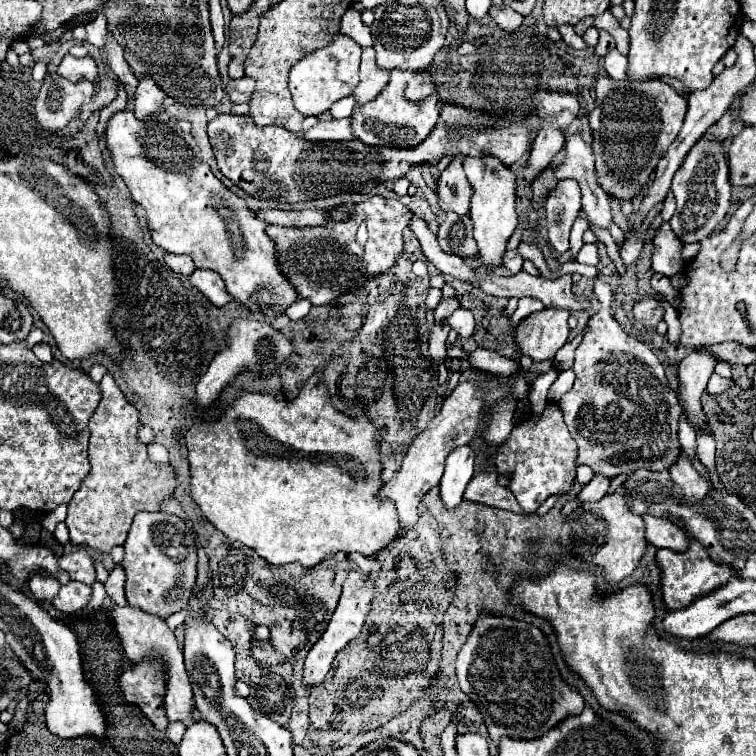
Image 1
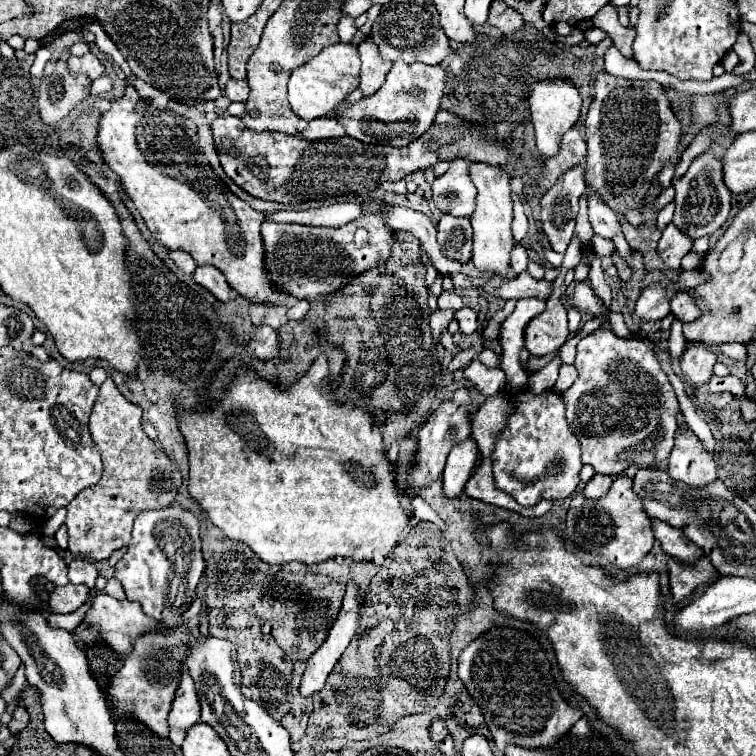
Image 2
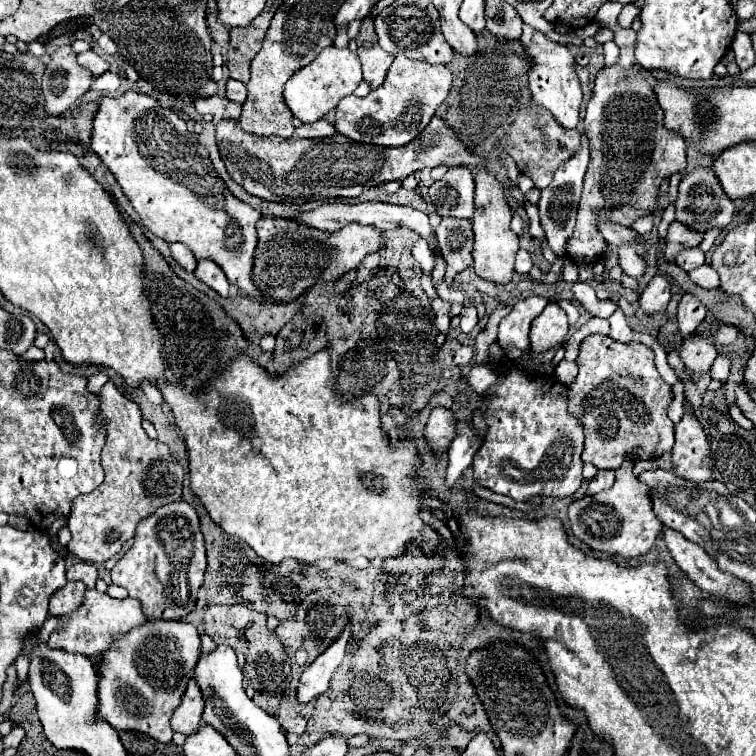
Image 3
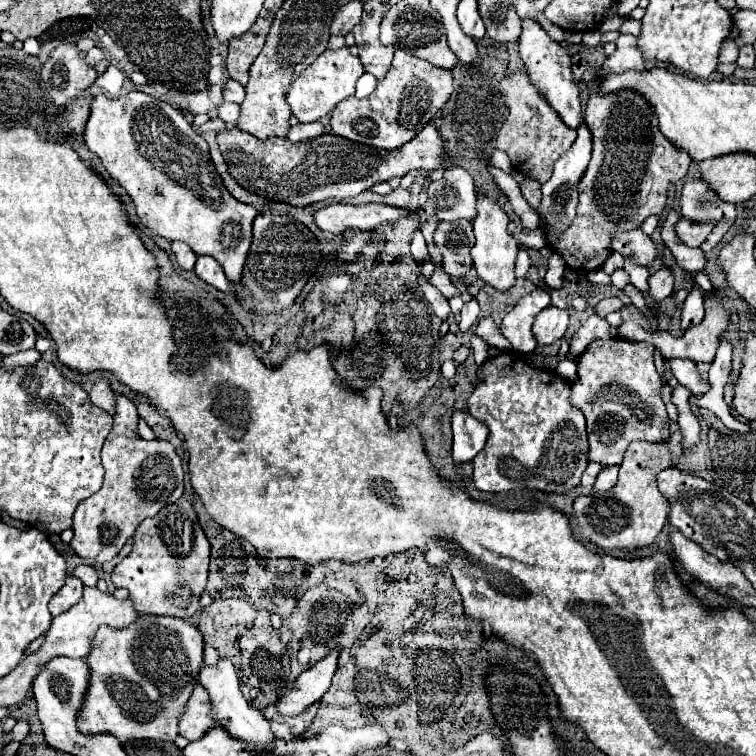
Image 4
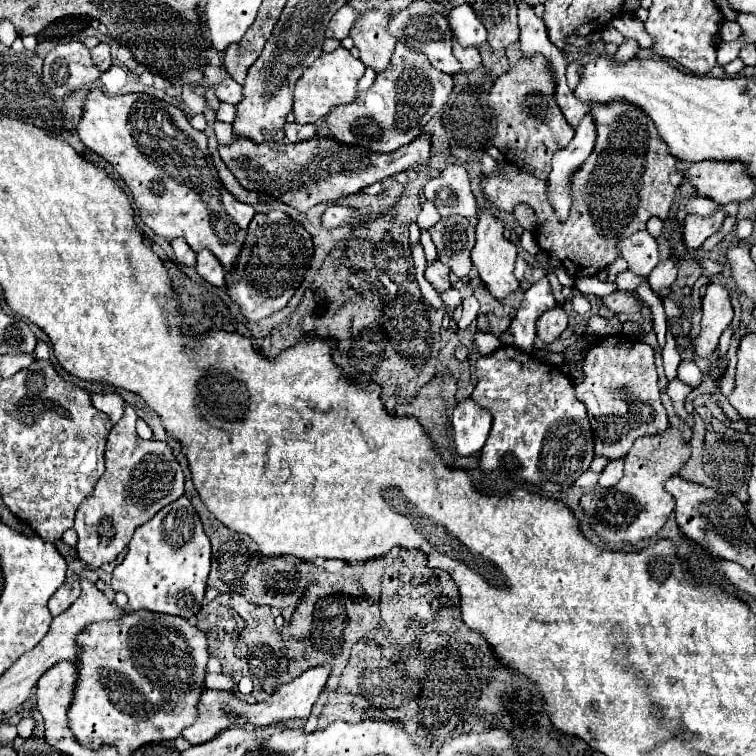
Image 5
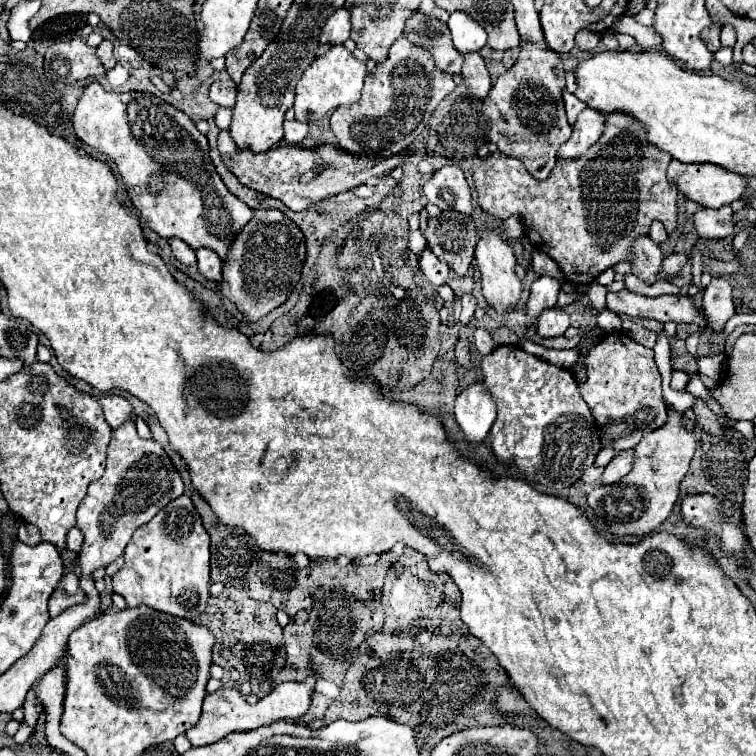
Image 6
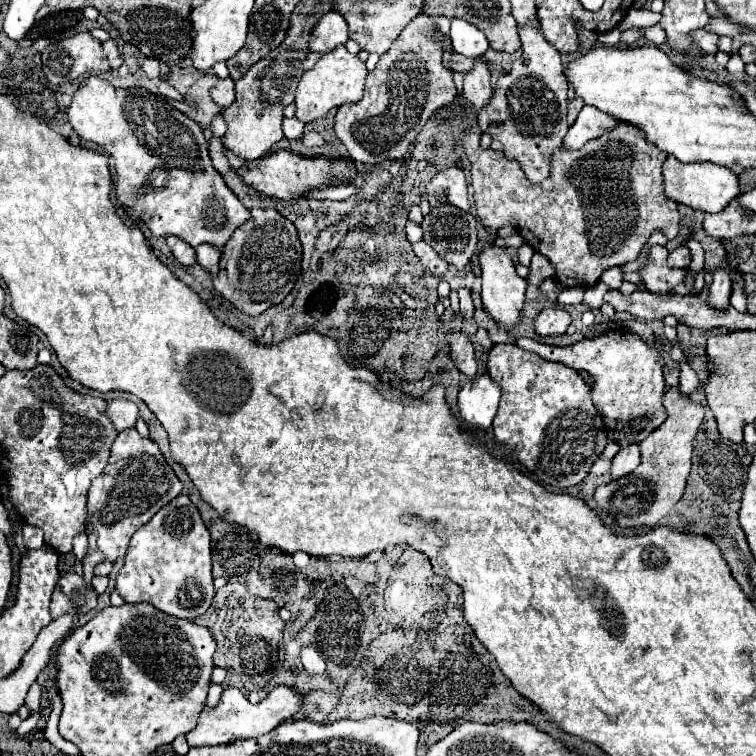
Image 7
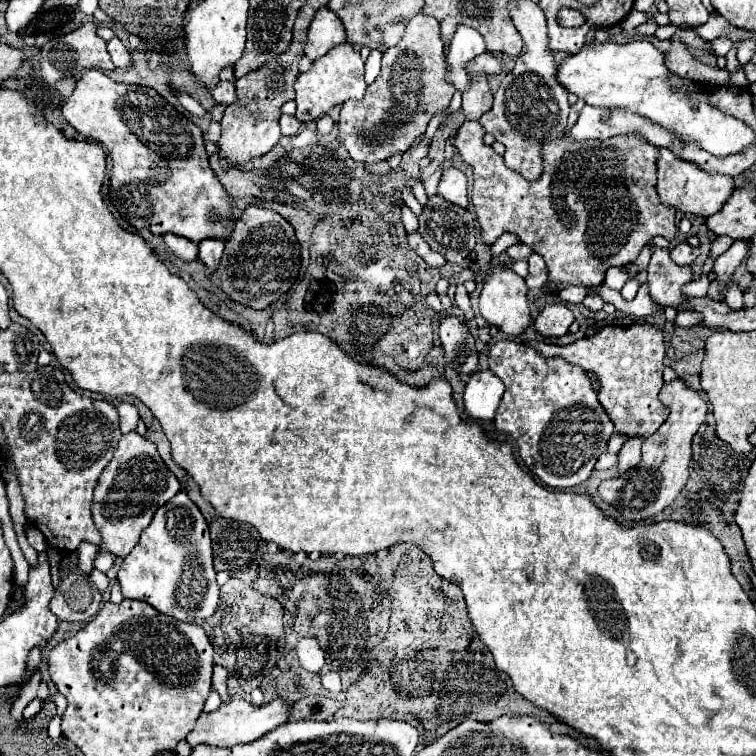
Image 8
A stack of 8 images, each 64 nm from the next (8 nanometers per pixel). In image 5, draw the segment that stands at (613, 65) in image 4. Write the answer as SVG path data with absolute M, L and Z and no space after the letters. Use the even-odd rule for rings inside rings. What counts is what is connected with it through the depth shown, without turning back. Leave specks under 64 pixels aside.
M626 38L622 44L618 44L618 50L616 50L616 54L612 56L612 60L624 62L624 60L630 60L630 58L638 58L638 52L640 52L638 42L632 40L632 38Z

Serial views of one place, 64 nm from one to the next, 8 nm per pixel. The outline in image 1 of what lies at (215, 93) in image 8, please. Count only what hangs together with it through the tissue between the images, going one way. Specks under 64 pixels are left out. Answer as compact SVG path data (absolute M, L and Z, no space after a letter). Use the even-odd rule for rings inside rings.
M244 76L238 80L230 80L226 86L226 94L234 104L242 104L242 102L248 102L252 98L254 86L256 86L256 80Z

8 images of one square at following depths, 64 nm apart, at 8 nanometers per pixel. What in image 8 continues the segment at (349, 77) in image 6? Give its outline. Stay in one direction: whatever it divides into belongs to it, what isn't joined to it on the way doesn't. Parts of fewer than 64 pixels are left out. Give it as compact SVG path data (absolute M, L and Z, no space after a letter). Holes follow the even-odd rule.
M344 42L338 48L332 48L320 60L316 60L308 72L300 74L294 84L294 90L296 90L296 104L298 104L296 118L300 122L316 120L324 116L332 106L344 104L346 100L360 100L364 96L364 90L366 90L364 62L360 54L354 52L348 42Z

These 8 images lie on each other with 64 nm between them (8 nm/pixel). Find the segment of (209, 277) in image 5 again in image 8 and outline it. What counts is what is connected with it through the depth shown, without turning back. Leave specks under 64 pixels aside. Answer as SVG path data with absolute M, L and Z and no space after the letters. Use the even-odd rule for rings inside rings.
M206 238L200 242L200 252L198 252L198 260L204 262L204 266L208 270L216 270L218 264L220 264L220 256L222 256L222 250L224 250L224 240L212 240L212 238Z

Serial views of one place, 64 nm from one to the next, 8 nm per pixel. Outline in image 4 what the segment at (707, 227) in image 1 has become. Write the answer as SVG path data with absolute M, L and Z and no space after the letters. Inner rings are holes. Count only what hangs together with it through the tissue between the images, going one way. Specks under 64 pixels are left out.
M698 176L684 182L680 194L680 214L692 222L720 222L734 220L736 208L734 204L720 200Z

